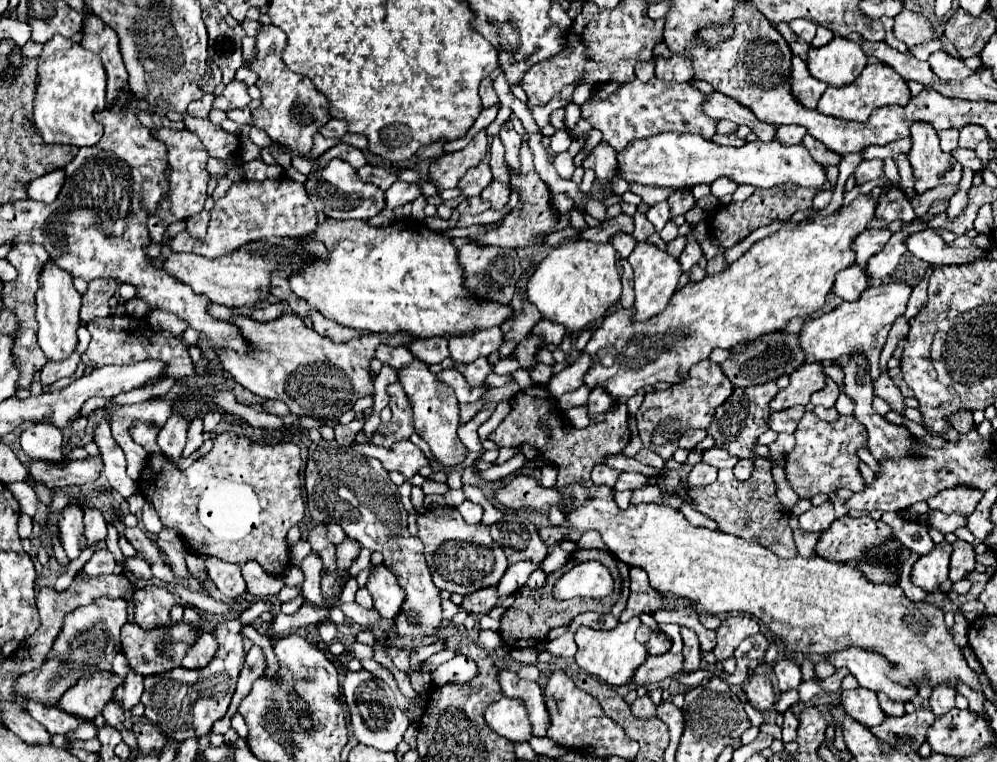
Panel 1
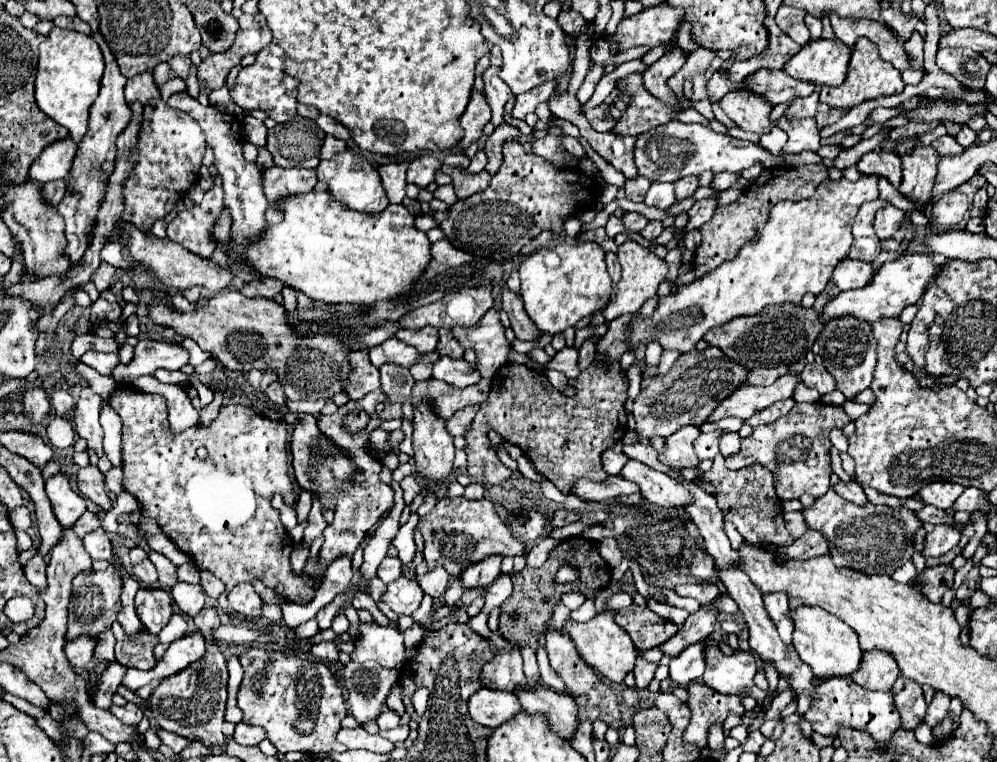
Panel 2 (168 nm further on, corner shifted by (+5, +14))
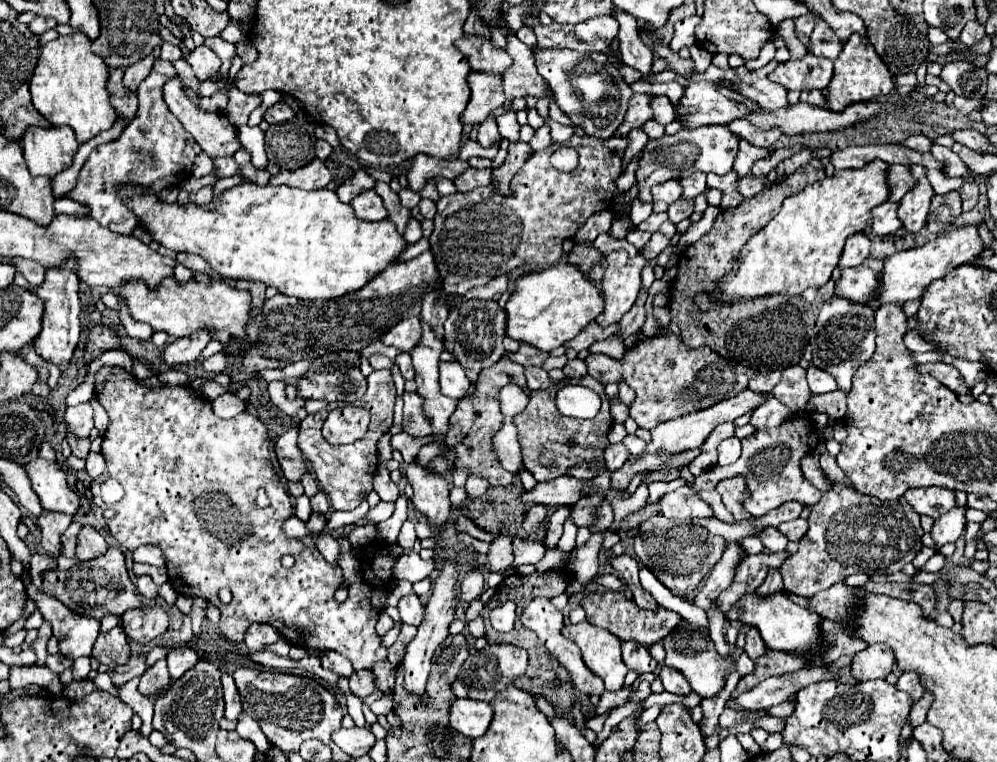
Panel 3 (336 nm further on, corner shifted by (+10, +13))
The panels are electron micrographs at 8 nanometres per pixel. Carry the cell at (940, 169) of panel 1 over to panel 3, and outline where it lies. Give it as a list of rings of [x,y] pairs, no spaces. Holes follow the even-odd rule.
[[[910,166],[912,174],[914,174],[914,190],[910,190],[910,194],[904,194],[904,198],[900,200],[898,206],[898,218],[904,222],[904,228],[910,232],[918,232],[924,224],[926,224],[926,214],[928,214],[928,206],[930,206],[930,198],[934,194],[930,194],[932,186],[926,178],[926,168],[924,166]]]

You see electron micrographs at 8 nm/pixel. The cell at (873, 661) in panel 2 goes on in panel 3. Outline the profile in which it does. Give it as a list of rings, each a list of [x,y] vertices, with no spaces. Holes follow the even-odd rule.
[[[872,644],[858,654],[852,656],[852,680],[864,682],[864,680],[876,680],[886,678],[892,672],[894,654],[890,646],[886,644]]]

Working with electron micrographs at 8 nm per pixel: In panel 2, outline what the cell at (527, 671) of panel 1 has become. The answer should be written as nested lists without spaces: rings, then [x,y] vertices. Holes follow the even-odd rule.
[[[517,647],[497,649],[493,659],[483,665],[481,675],[479,675],[479,683],[485,689],[509,691],[509,693],[515,693],[517,687],[527,685],[527,679],[523,673],[521,651]]]

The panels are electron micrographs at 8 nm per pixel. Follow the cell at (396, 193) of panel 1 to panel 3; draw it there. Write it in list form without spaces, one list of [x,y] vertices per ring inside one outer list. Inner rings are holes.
[[[418,154],[412,158],[410,170],[408,170],[408,188],[414,192],[420,192],[430,178],[444,176],[444,178],[454,180],[466,168],[468,168],[468,164],[458,158],[452,158],[452,160],[440,158],[438,160],[438,158],[426,156],[426,154]]]

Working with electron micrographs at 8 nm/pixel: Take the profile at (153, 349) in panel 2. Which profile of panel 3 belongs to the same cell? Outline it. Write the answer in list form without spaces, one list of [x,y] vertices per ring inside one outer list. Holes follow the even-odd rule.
[[[198,330],[190,338],[178,338],[170,344],[166,344],[166,348],[162,348],[162,352],[160,352],[160,358],[166,366],[190,364],[190,362],[198,360],[200,352],[206,348],[208,342],[210,342],[208,330]]]

